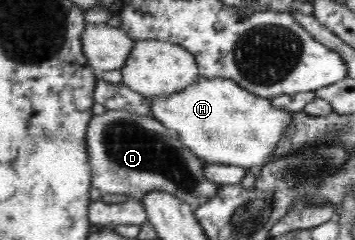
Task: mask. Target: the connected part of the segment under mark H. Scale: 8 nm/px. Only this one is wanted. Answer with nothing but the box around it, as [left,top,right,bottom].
[147,76,291,169]

